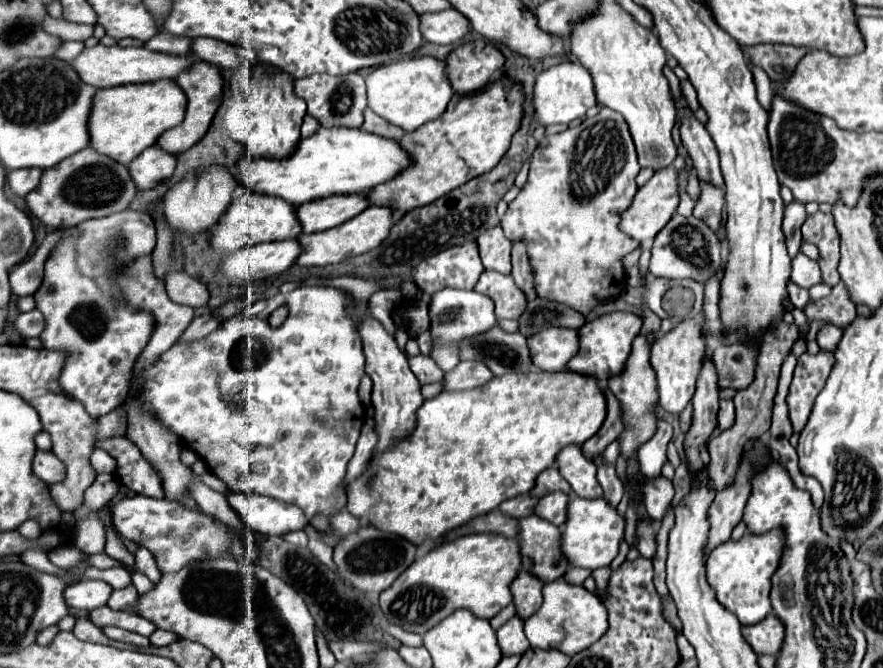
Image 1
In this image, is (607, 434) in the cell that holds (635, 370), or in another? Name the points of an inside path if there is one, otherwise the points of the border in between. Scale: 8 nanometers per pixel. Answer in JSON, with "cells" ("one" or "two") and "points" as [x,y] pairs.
{"cells":"two","points":[[607,382],[610,391],[614,392],[614,395],[622,404],[622,419],[625,422],[625,429],[619,439]]}

